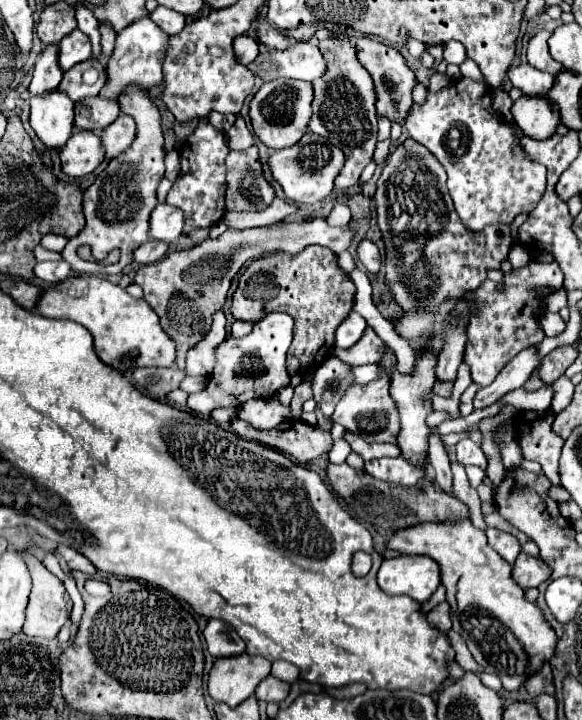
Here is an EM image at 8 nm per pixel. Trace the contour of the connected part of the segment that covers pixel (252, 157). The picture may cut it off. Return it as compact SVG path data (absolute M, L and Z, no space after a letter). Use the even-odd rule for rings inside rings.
M257 146L231 150L227 156L227 210L265 210L273 198L275 190L263 178Z

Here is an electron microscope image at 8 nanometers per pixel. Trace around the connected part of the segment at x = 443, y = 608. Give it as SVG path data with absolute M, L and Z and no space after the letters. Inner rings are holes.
M441 602L441 604L437 604L431 612L429 612L429 622L433 622L433 624L437 624L439 628L443 628L443 630L449 630L451 628L451 620L449 620L449 606L447 606L447 602Z

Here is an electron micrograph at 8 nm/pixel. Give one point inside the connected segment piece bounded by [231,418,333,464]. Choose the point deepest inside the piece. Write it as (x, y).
(298, 440)

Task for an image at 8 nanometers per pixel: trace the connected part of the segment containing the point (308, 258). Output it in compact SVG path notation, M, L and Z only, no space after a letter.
M309 246L295 256L269 254L251 262L247 270L241 274L239 286L233 292L231 314L235 320L243 320L243 322L257 322L269 312L289 314L295 320L295 334L293 334L293 344L287 352L287 372L295 376L295 374L307 374L309 370L317 368L323 360L327 360L333 354L335 330L343 322L343 318L347 318L347 314L351 312L353 296L355 296L355 286L349 280L349 276L337 266L335 254L323 246Z

